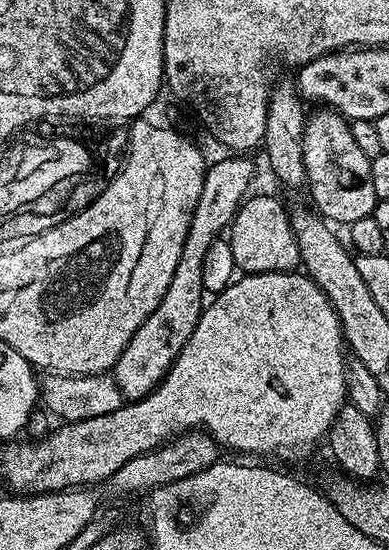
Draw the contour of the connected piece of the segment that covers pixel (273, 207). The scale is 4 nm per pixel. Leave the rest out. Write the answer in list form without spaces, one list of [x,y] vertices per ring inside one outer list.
[[[267,193],[261,194],[260,197],[248,196],[243,204],[239,206],[239,210],[235,213],[235,217],[231,220],[229,226],[229,240],[235,260],[235,268],[244,274],[294,273],[300,268],[297,239],[291,227],[289,209],[286,209],[277,198],[270,197]]]

